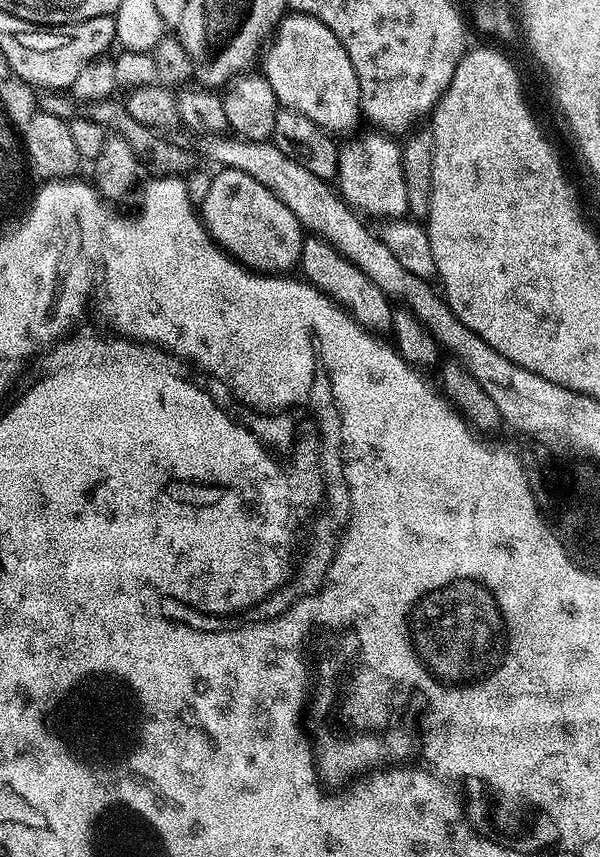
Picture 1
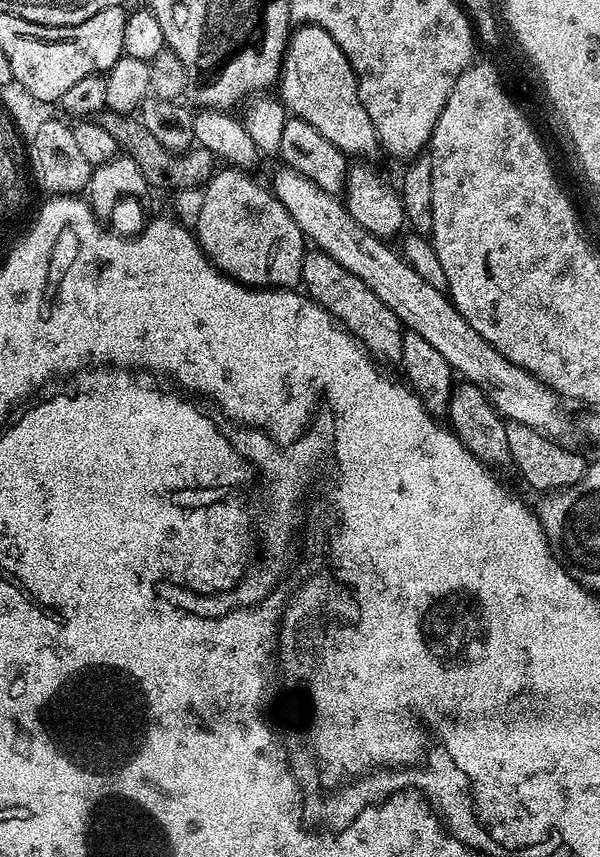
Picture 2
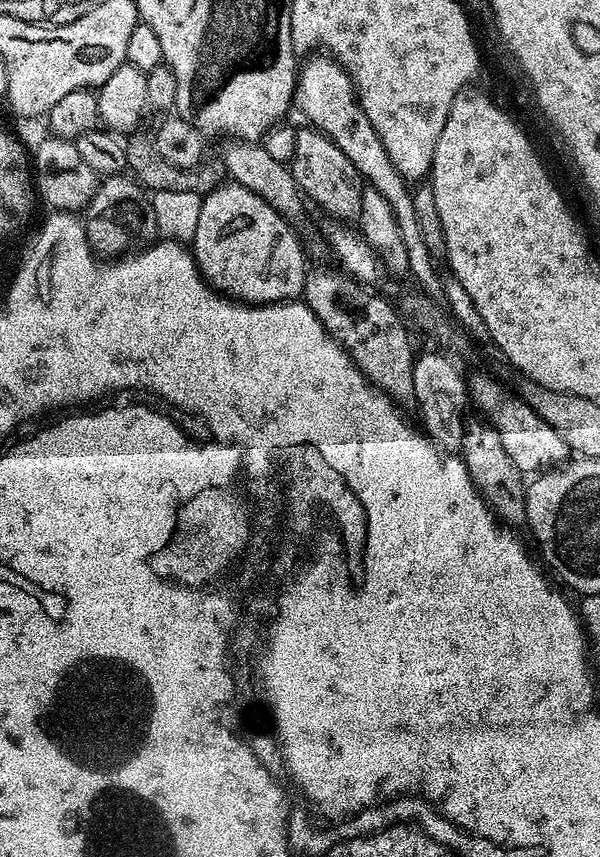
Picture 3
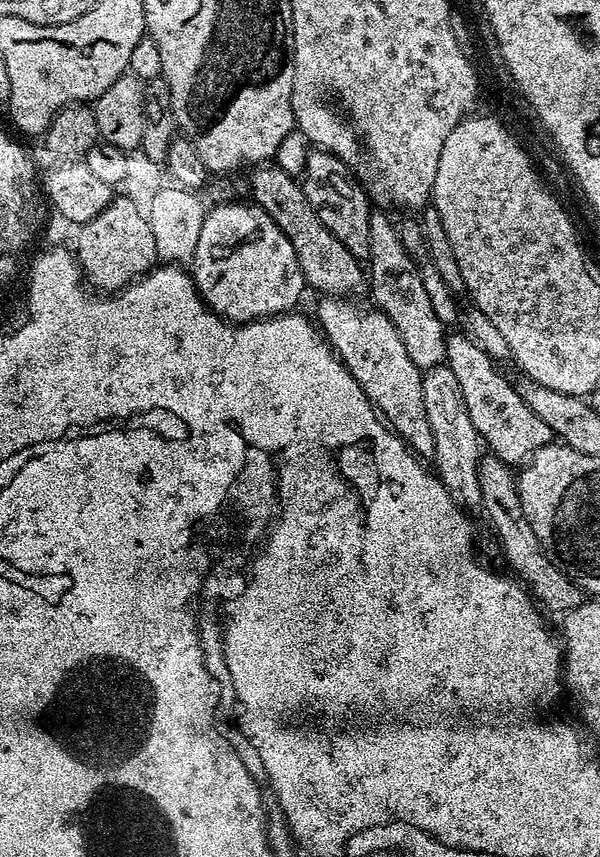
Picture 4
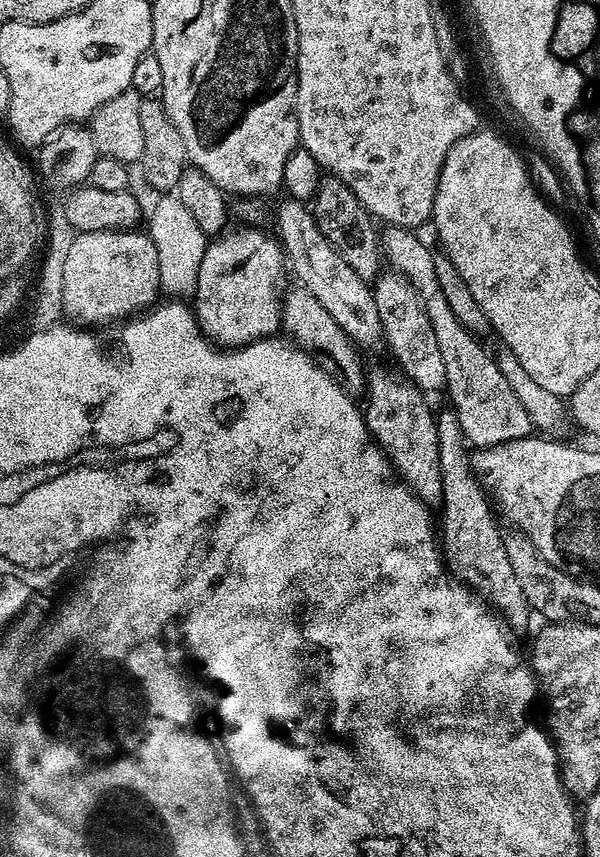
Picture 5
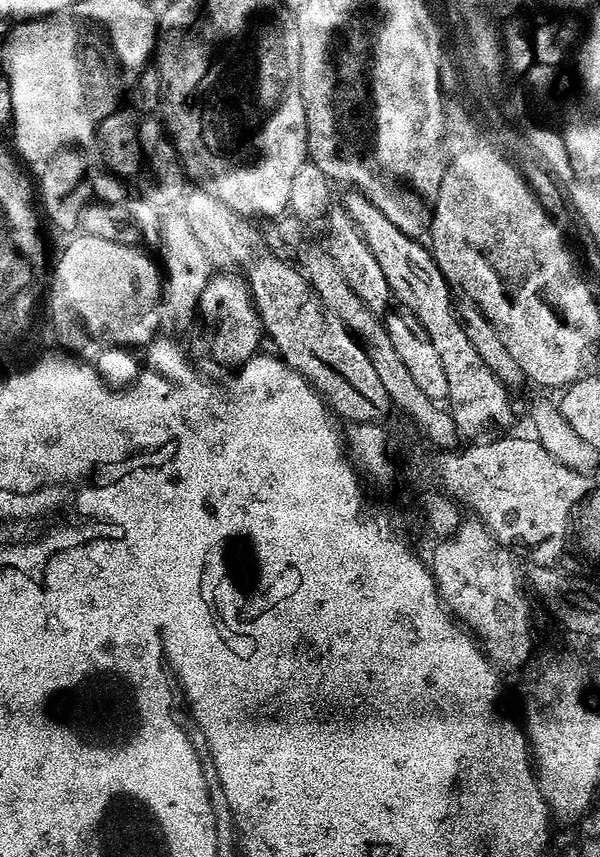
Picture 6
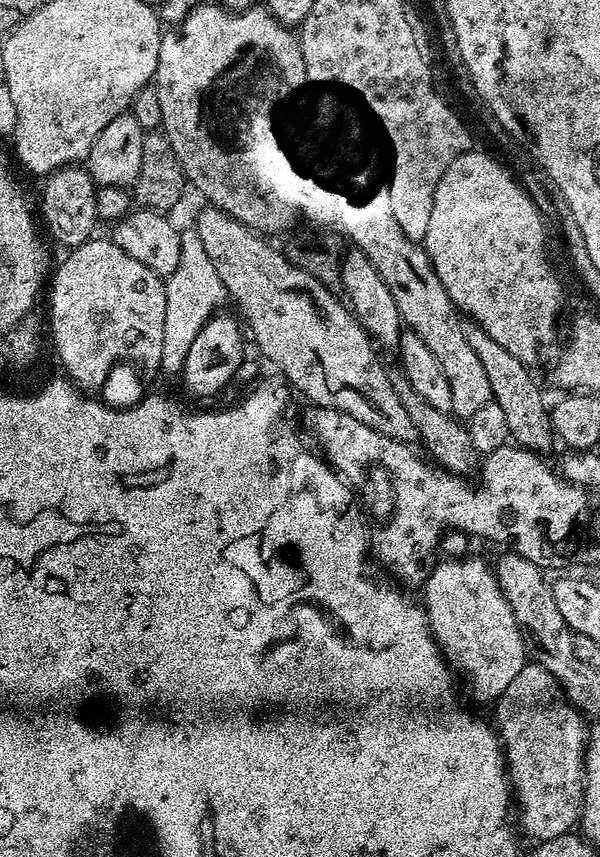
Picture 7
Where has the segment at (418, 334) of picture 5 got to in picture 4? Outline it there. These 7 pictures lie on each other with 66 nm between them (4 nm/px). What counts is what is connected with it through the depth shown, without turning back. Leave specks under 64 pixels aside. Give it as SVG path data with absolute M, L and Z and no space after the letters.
M373 211L370 218L370 242L366 257L370 288L372 284L371 303L394 324L394 330L402 338L402 346L406 346L406 354L414 366L421 370L439 368L446 360L446 327L434 314L417 266L402 246L397 225L391 224L380 212L383 211Z

